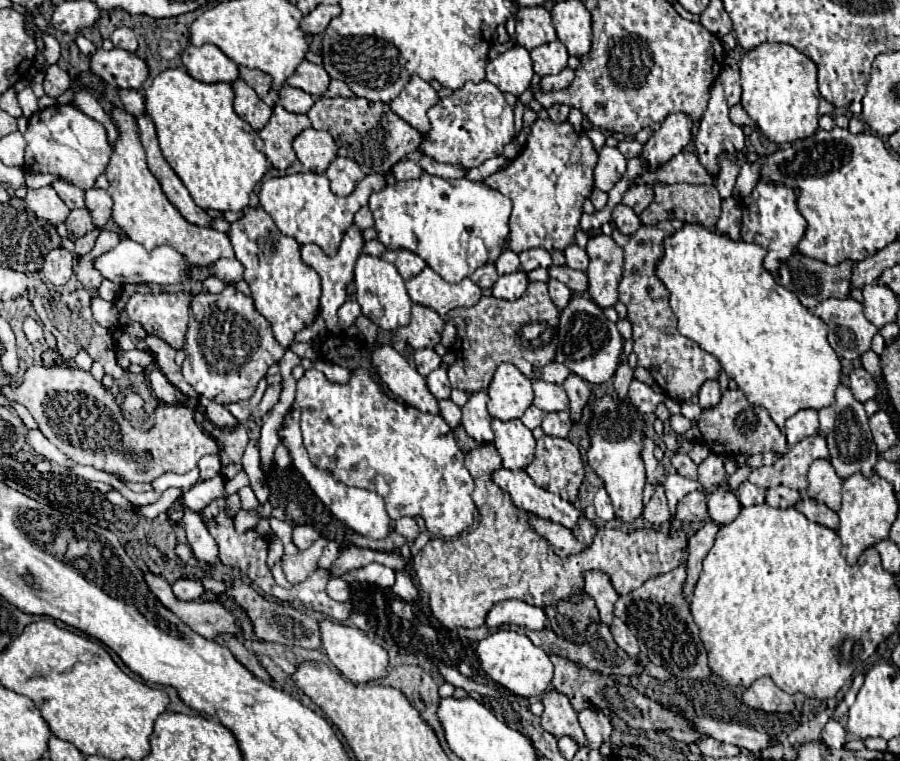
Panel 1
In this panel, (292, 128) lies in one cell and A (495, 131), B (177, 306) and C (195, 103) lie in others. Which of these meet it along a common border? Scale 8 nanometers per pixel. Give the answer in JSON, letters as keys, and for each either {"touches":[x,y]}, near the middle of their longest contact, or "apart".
{"A":"apart","B":"apart","C":{"touches":[260,150]}}

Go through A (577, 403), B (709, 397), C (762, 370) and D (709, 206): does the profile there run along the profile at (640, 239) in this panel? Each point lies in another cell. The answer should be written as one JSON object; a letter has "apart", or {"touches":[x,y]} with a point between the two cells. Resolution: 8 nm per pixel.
{"A":"apart","B":{"touches":[702,384]},"C":{"touches":[672,308]},"D":{"touches":[663,220]}}

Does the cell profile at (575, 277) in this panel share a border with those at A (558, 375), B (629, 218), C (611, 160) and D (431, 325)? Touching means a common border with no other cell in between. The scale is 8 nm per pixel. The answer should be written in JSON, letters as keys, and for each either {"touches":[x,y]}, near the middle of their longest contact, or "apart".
{"A":"apart","B":"apart","C":"apart","D":"apart"}

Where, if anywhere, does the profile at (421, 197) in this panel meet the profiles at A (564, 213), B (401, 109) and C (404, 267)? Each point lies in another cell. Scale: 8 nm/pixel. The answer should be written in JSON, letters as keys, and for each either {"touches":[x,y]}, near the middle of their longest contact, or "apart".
{"A":{"touches":[510,212]},"B":"apart","C":{"touches":[410,251]}}

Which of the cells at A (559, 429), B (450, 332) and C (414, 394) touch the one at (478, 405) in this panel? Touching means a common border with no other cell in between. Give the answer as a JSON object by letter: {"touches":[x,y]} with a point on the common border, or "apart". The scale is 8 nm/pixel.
{"A":"apart","B":"apart","C":"apart"}

